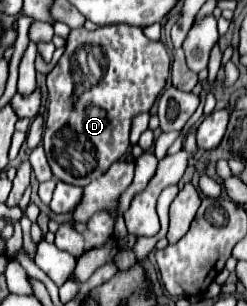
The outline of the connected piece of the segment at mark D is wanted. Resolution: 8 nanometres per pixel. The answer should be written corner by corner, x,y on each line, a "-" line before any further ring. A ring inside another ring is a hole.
108,25
96,31
86,31
84,27
72,29
66,41
66,51
54,69
48,73
48,115
44,131
44,149
48,163
56,179
84,187
108,171
112,163
128,151
130,121
138,113
150,111
156,97
164,89
170,77
170,55
160,41
150,41
140,27
130,25

